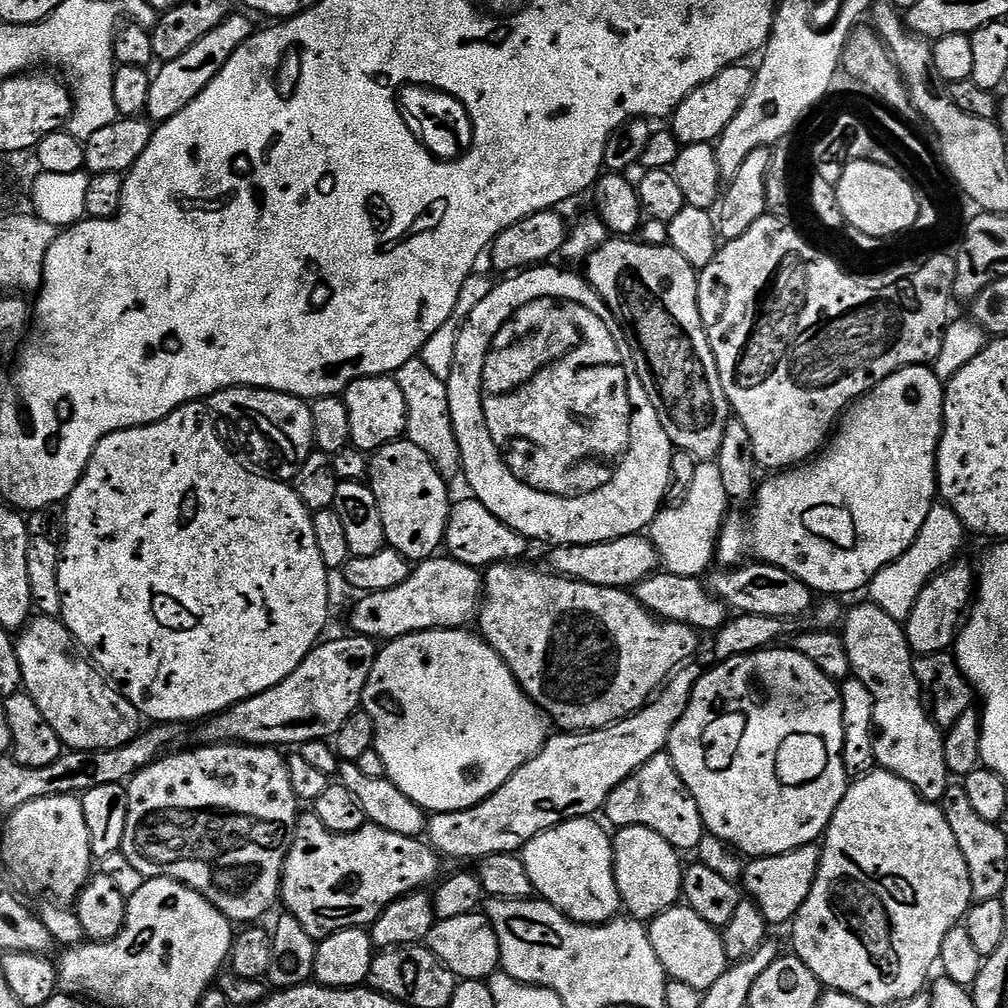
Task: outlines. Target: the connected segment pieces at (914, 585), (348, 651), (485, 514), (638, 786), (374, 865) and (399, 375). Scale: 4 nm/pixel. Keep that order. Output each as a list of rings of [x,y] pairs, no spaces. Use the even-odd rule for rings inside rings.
[[[943,502],[933,503],[930,514],[926,514],[926,522],[922,522],[922,530],[918,530],[918,538],[910,542],[908,549],[897,560],[874,574],[866,589],[867,599],[886,610],[890,618],[907,621],[908,615],[914,610],[914,602],[918,602],[918,594],[922,594],[928,583],[959,557],[956,555],[964,544],[964,536],[964,523],[954,514],[954,510]]]
[[[347,634],[337,640],[325,639],[316,645],[312,652],[278,686],[270,690],[262,690],[262,694],[254,694],[234,706],[230,706],[225,712],[218,712],[215,716],[209,716],[199,725],[196,736],[201,745],[210,744],[256,744],[260,748],[284,746],[280,744],[293,744],[299,746],[315,740],[328,740],[335,737],[338,730],[342,730],[346,718],[350,718],[355,712],[361,711],[364,702],[366,682],[370,678],[370,670],[374,670],[377,641],[368,636]]]
[[[474,498],[467,499],[460,500],[457,504],[455,501],[448,509],[443,543],[447,555],[451,559],[477,570],[487,570],[494,564],[523,561],[525,559],[523,556],[530,548],[530,541],[522,534],[510,530],[510,526],[506,526],[506,522],[494,518],[494,514],[490,514],[490,510],[486,510],[486,506],[482,506],[482,502],[478,502]]]
[[[667,751],[659,752],[654,758],[650,758],[650,762],[643,764],[637,772],[630,773],[612,791],[610,798],[604,803],[602,812],[603,815],[608,815],[609,822],[614,826],[613,829],[646,826],[646,830],[654,830],[654,834],[662,834],[662,838],[666,838],[666,842],[670,842],[670,846],[674,846],[676,851],[681,854],[691,853],[698,846],[698,842],[702,842],[702,838],[706,834],[702,814],[698,810],[698,802],[694,802],[690,790],[682,782],[682,778]]]
[[[315,814],[307,815],[301,815],[296,821],[296,833],[292,835],[292,845],[284,863],[284,877],[280,883],[279,899],[282,901],[282,904],[284,900],[285,906],[288,907],[285,908],[287,915],[298,918],[298,922],[302,922],[302,926],[306,926],[306,934],[310,934],[313,938],[323,938],[334,934],[338,930],[346,930],[347,928],[371,926],[380,917],[382,910],[386,910],[386,906],[390,906],[396,900],[401,900],[404,896],[409,896],[411,892],[428,886],[424,884],[430,883],[429,885],[431,885],[441,875],[441,873],[439,874],[440,863],[442,863],[441,857],[423,839],[394,834],[394,830],[382,830],[382,826],[367,822],[354,834],[334,834],[330,830],[326,830],[326,826],[322,826],[322,822],[318,822]]]
[[[419,358],[406,362],[396,373],[394,379],[406,398],[406,410],[408,411],[407,439],[418,446],[434,462],[438,474],[445,480],[455,481],[455,476],[461,475],[460,451],[456,442],[456,435],[450,418],[450,398],[448,386],[445,380],[437,378]]]

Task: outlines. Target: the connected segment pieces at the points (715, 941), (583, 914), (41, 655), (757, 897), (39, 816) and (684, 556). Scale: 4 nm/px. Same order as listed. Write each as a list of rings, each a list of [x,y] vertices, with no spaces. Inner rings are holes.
[[[677,906],[666,910],[647,925],[648,937],[654,946],[654,954],[658,954],[658,962],[662,962],[665,973],[678,982],[686,982],[702,994],[708,991],[718,978],[730,967],[724,949],[724,937],[710,922],[702,922],[694,910],[686,906]]]
[[[592,818],[564,820],[535,836],[522,849],[535,895],[553,904],[575,924],[607,924],[622,908],[614,878],[612,836],[604,833],[596,822]]]
[[[37,615],[28,621],[15,642],[18,666],[22,666],[23,691],[34,698],[38,710],[42,710],[42,718],[50,722],[65,749],[73,752],[114,750],[129,744],[142,731],[140,711],[119,688],[109,683],[91,659],[81,655],[63,619]]]
[[[819,843],[807,844],[798,850],[790,850],[777,856],[758,856],[749,859],[744,866],[742,888],[747,899],[753,900],[770,926],[791,925],[792,920],[802,910],[802,902],[814,886],[814,878],[820,865]],[[748,891],[748,892],[747,892]]]
[[[51,796],[50,798],[38,798],[34,802],[26,802],[26,806],[22,806],[16,812],[11,813],[7,817],[8,829],[4,832],[4,856],[8,859],[8,864],[20,876],[28,876],[28,880],[32,883],[32,888],[36,892],[49,892],[52,896],[57,896],[57,901],[72,902],[80,895],[80,891],[88,884],[90,877],[93,875],[94,857],[90,850],[90,830],[86,830],[86,814],[82,814],[82,806],[80,805],[80,796]]]
[[[715,462],[697,463],[693,481],[683,493],[682,499],[684,501],[681,504],[661,510],[654,522],[648,525],[646,535],[656,548],[656,559],[663,571],[675,576],[700,578],[713,567],[711,564],[716,560],[716,544],[720,541],[720,531],[723,530],[724,521],[730,512],[730,501],[722,486],[722,470],[718,470]]]

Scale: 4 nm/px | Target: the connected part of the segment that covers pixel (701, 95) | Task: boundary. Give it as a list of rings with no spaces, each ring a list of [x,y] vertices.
[[[747,63],[732,64],[722,74],[710,78],[694,94],[676,107],[670,117],[670,130],[676,135],[676,140],[682,146],[689,144],[712,144],[720,139],[720,136],[734,122],[734,114],[742,110],[742,102],[746,102],[746,94],[750,94],[750,86],[754,75],[753,69]]]

